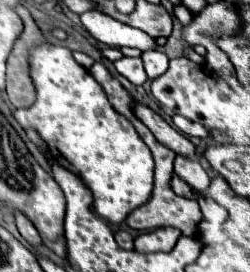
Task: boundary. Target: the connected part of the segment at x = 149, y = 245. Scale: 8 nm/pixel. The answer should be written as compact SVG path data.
M157 228L135 238L135 250L139 252L171 252L181 232L177 228Z

